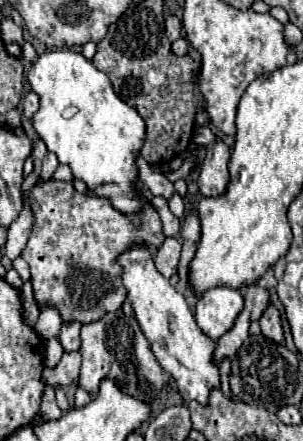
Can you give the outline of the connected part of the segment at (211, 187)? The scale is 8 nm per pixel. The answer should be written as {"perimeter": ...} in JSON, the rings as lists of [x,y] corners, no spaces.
{"perimeter":[[[219,139],[209,149],[199,169],[199,191],[205,197],[217,197],[227,191],[229,185],[229,171],[227,161],[231,157],[229,147]]]}

